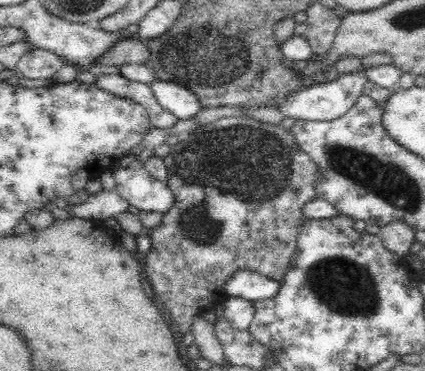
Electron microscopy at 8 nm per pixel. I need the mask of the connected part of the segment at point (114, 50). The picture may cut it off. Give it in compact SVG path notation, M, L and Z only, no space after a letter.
M122 40L101 53L101 57L97 57L92 65L121 67L129 63L145 64L147 59L147 44L144 40Z

